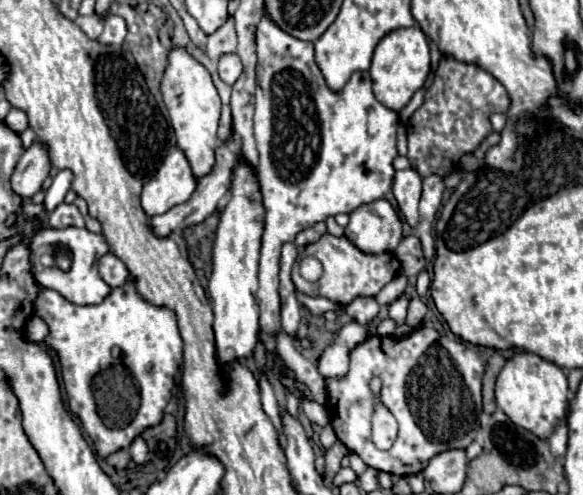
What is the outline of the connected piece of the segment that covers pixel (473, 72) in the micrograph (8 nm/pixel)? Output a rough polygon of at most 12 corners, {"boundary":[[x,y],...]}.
{"boundary":[[442,54],[408,122],[408,160],[448,176],[492,134],[506,88]]}

